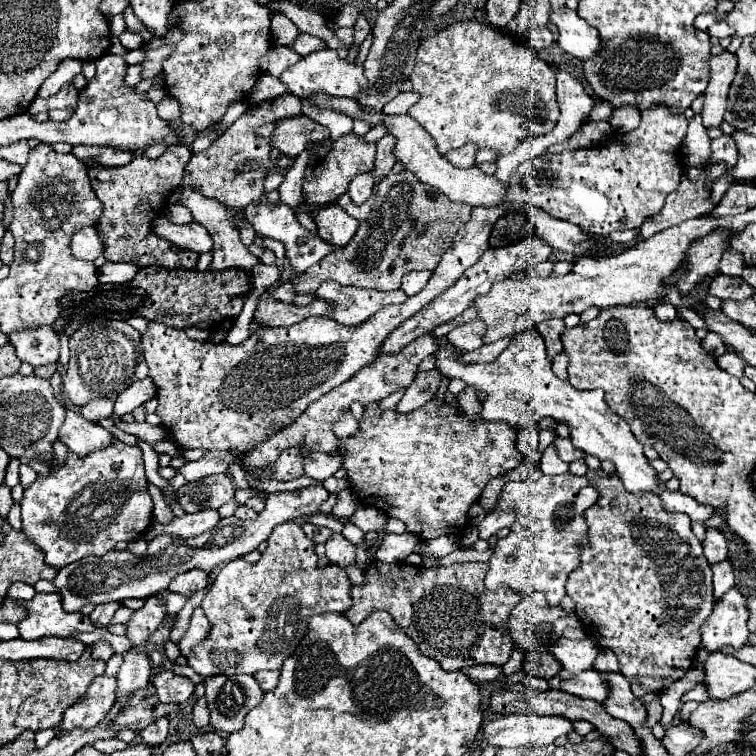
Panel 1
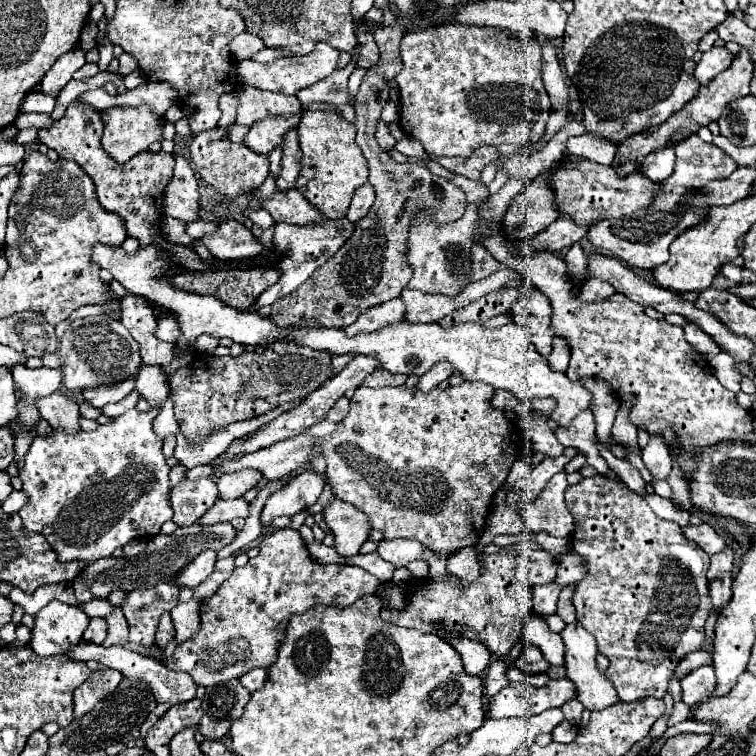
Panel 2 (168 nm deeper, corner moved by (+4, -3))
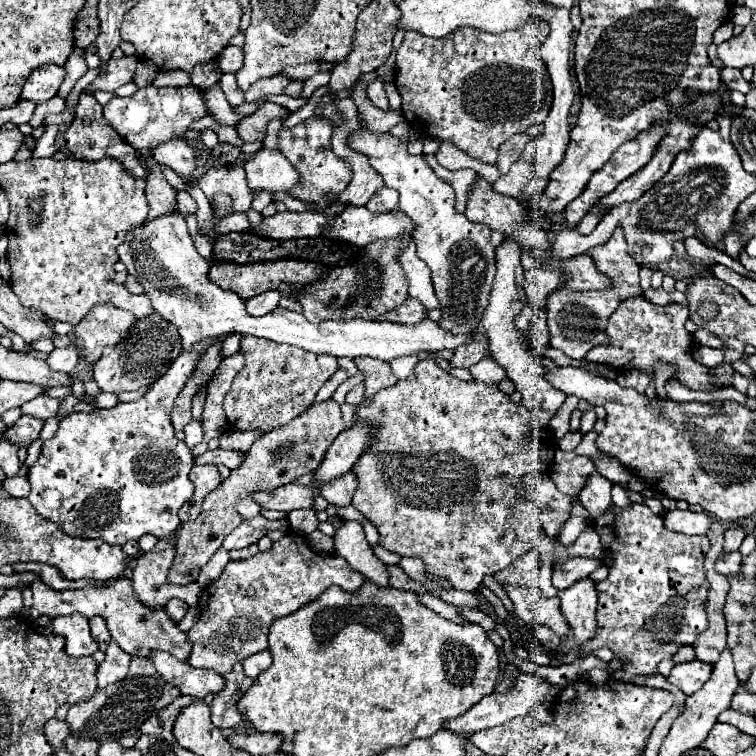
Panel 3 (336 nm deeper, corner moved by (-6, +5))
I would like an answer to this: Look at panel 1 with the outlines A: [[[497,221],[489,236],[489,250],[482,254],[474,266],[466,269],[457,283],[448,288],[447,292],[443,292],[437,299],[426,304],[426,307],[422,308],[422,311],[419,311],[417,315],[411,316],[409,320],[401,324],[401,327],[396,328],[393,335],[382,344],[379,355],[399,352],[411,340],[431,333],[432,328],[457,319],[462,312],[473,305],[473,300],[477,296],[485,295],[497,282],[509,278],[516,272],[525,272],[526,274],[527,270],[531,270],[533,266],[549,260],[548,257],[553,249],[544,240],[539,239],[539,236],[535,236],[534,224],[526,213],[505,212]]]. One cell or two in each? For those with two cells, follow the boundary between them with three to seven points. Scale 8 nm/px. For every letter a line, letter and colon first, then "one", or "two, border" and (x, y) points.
A: two, border (534, 235), (529, 235), (502, 247), (489, 247)

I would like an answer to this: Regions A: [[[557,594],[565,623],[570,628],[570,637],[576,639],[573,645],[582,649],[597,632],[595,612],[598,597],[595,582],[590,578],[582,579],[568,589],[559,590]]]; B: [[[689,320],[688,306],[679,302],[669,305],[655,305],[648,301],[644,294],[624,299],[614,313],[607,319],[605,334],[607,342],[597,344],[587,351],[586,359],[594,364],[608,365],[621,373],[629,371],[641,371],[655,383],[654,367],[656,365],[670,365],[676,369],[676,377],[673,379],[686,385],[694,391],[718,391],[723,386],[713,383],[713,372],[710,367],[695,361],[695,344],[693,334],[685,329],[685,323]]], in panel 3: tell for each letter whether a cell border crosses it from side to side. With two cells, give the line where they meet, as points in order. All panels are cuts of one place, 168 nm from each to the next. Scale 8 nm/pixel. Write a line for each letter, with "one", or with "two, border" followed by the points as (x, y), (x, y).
A: one
B: one

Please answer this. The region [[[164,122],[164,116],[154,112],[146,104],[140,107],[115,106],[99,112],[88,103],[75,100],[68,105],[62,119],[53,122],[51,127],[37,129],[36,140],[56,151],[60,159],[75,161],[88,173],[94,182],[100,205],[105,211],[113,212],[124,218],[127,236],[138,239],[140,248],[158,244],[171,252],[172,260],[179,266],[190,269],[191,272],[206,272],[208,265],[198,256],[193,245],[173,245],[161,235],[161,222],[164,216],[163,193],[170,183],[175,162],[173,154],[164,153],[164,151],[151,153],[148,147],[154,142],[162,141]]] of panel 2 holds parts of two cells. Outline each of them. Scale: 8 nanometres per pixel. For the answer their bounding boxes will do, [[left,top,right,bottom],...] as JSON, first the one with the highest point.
[[36,100,208,272],[100,105,164,164]]

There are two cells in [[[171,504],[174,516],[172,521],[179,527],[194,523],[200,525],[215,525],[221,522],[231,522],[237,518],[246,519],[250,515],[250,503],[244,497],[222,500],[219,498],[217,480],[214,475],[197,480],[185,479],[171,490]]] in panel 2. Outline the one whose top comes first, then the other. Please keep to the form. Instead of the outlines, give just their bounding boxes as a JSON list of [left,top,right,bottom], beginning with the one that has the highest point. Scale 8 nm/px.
[[171,475,219,527],[200,497,250,525]]

